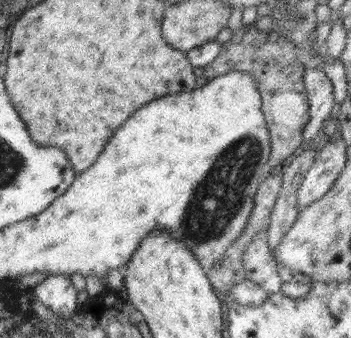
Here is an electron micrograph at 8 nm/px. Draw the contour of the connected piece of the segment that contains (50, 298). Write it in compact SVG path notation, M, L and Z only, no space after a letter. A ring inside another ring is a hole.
M48 276L44 281L32 288L38 302L44 304L50 312L60 318L70 318L78 304L78 291L66 276Z

